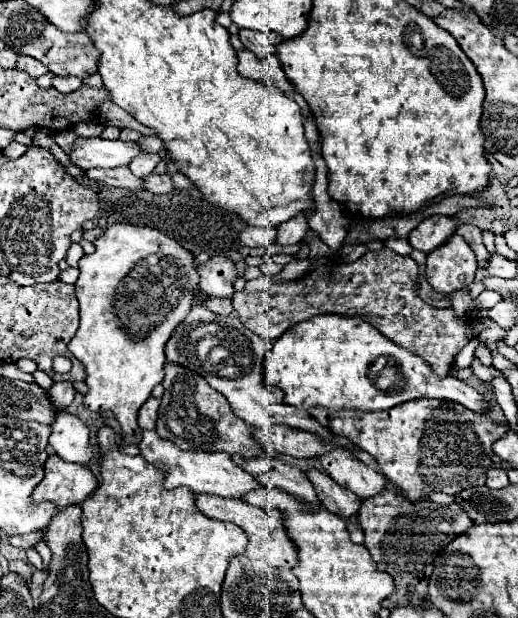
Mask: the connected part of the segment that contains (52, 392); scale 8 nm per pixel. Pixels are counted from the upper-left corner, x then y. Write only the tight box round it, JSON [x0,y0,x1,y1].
[49,381,77,409]

